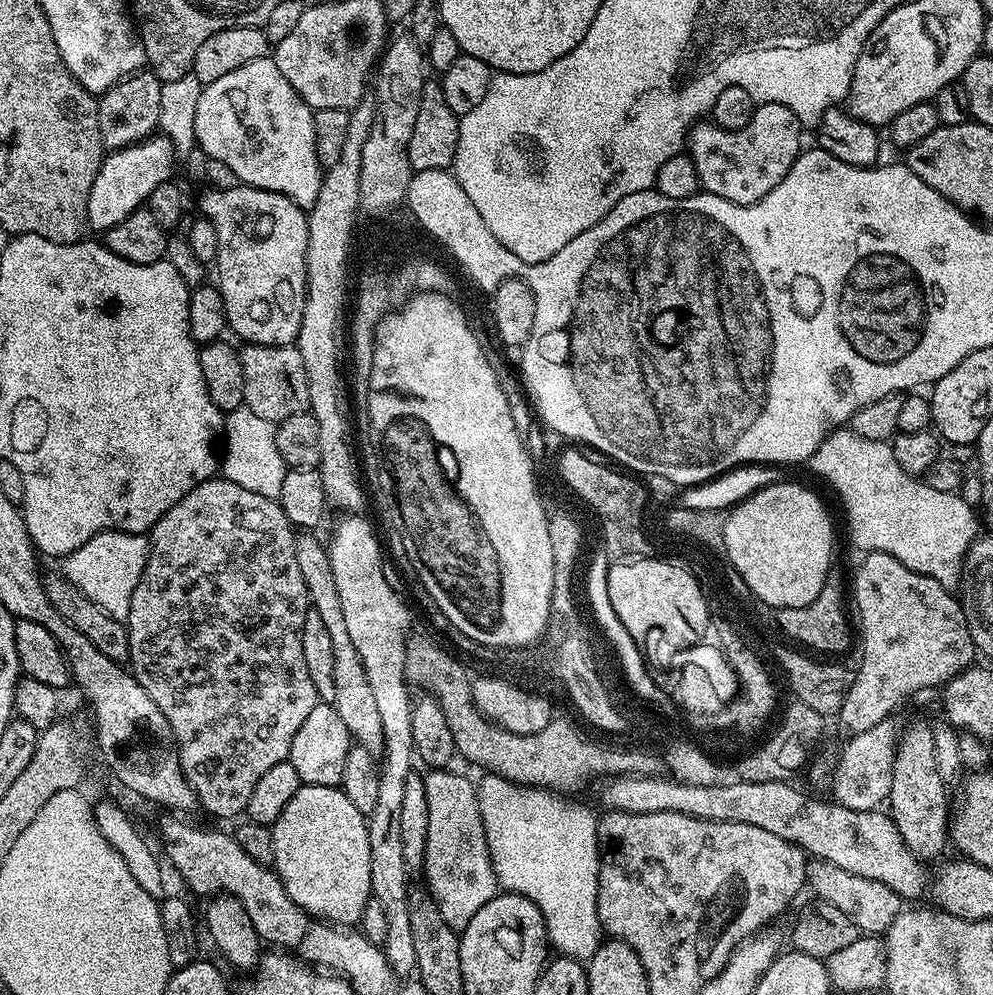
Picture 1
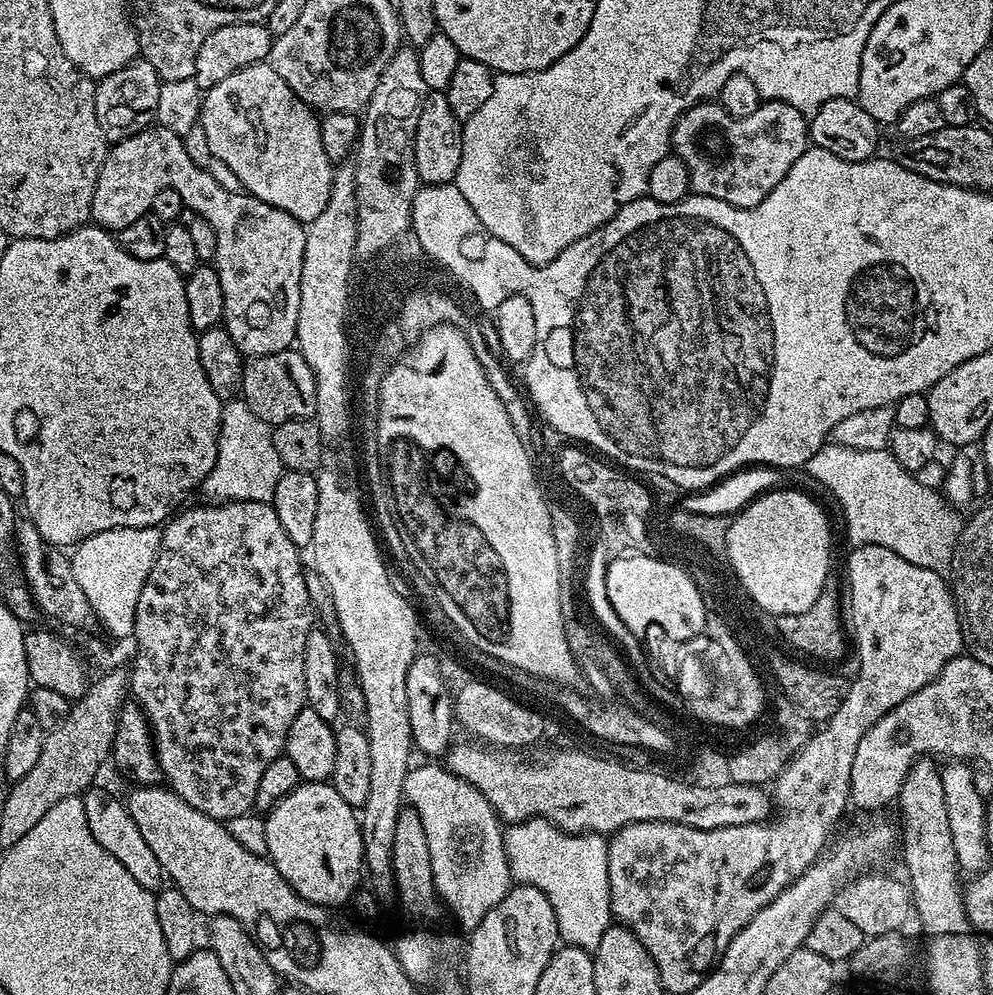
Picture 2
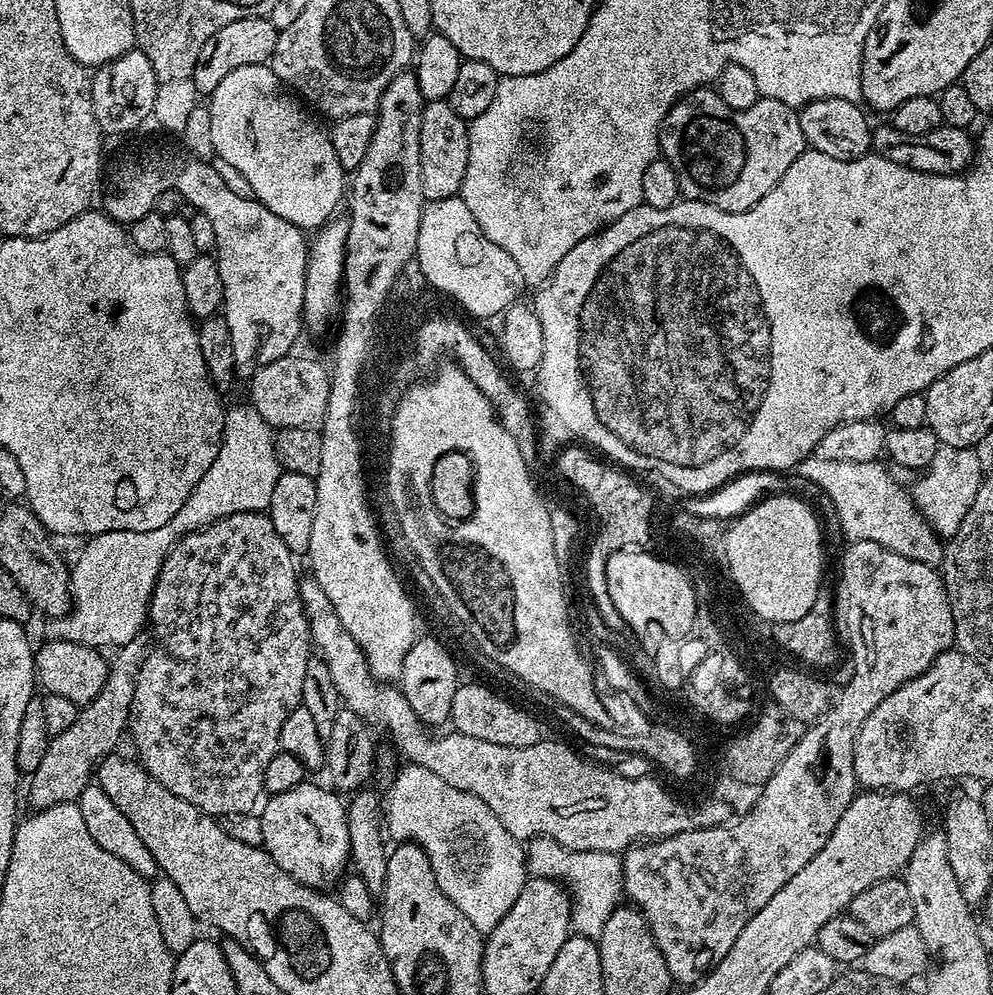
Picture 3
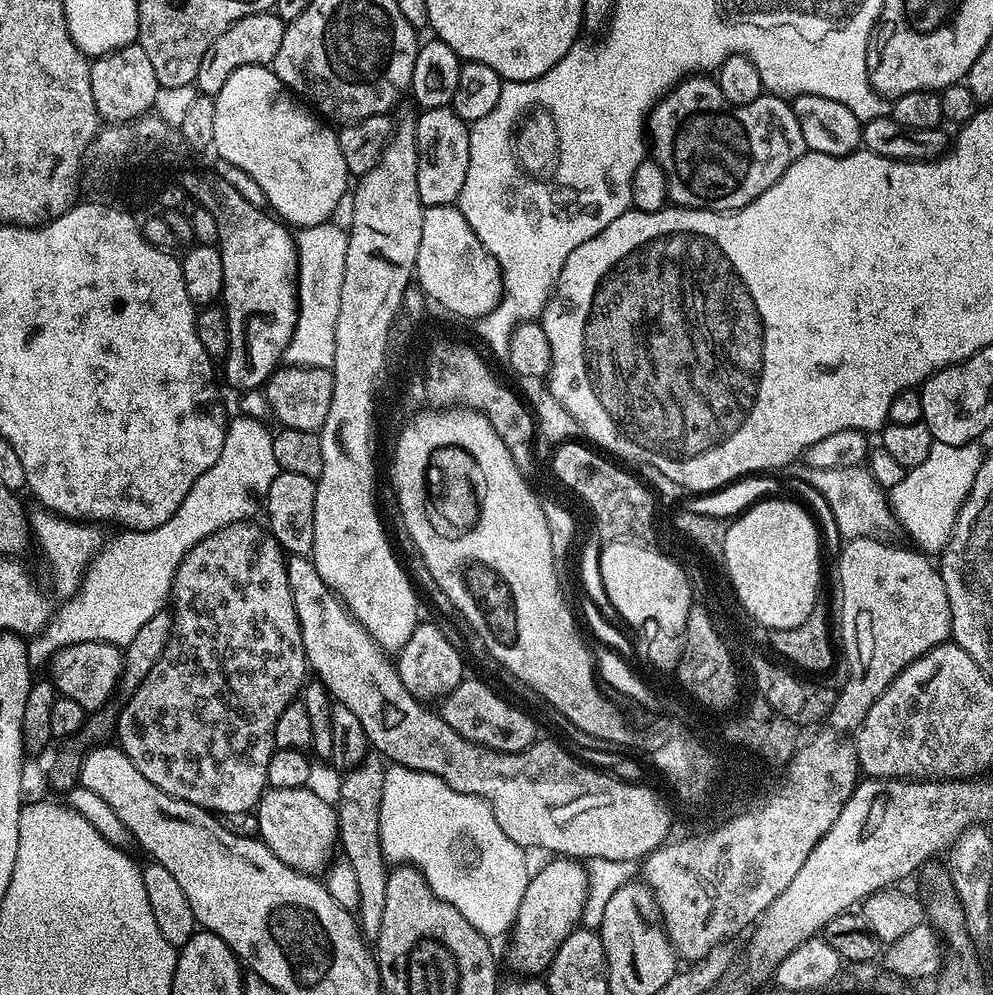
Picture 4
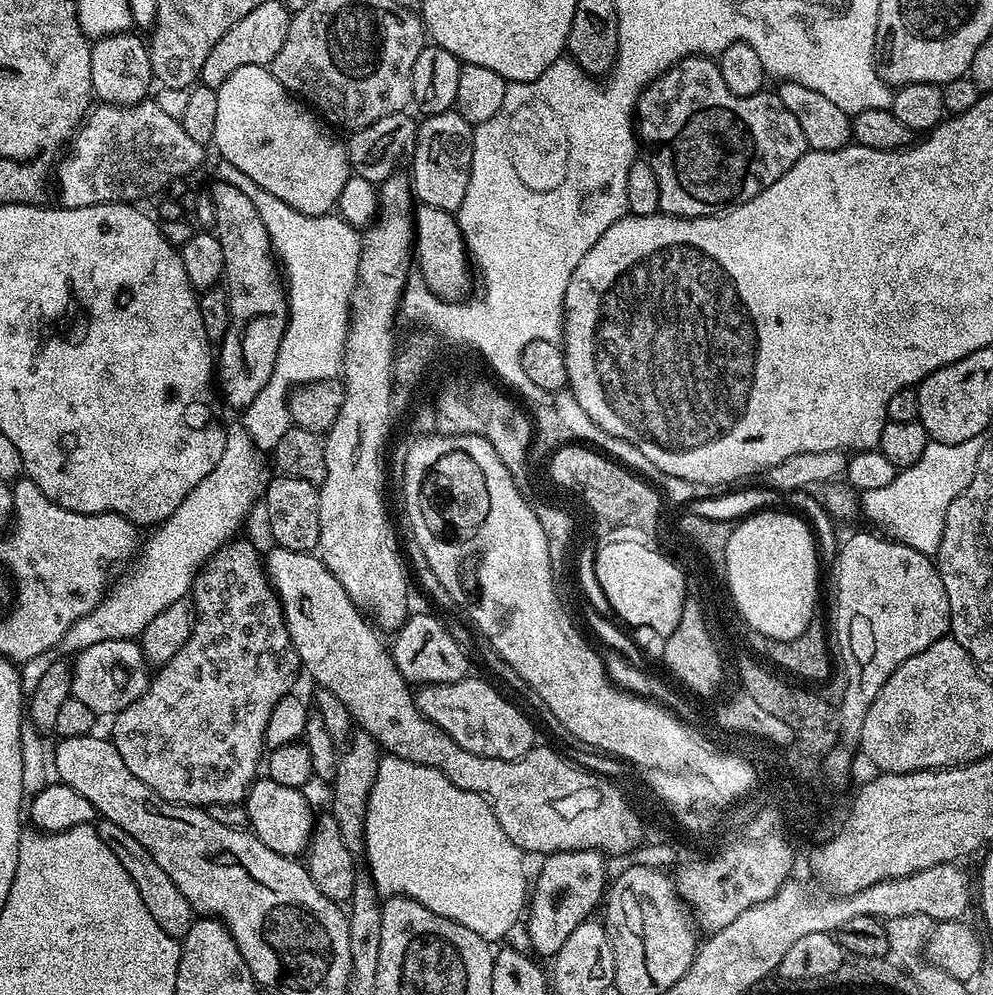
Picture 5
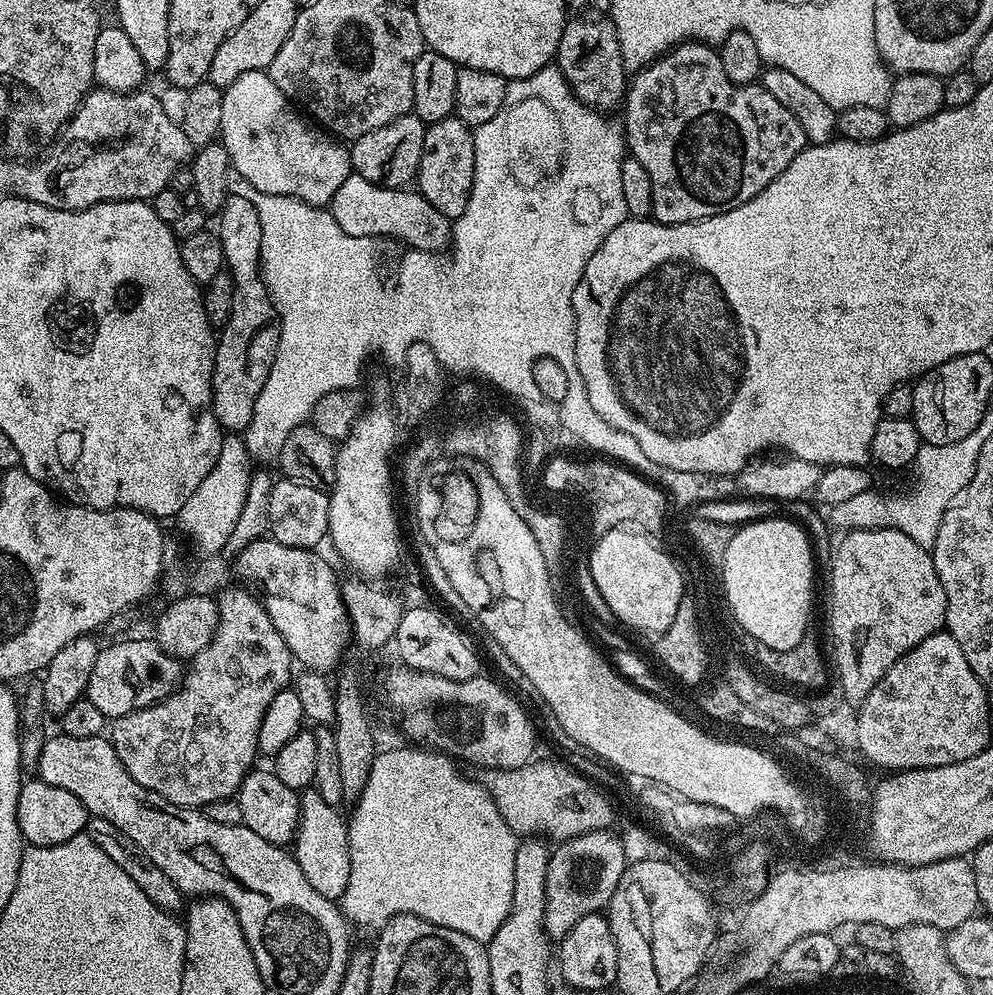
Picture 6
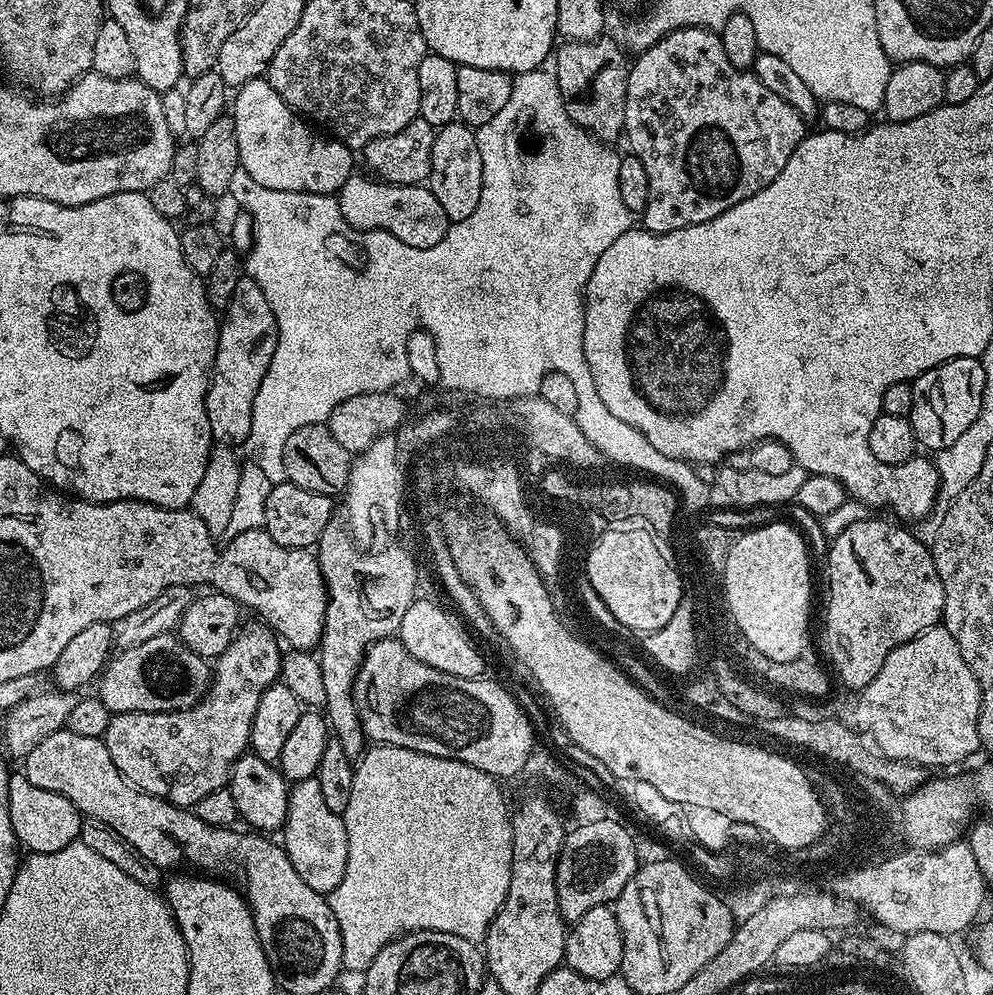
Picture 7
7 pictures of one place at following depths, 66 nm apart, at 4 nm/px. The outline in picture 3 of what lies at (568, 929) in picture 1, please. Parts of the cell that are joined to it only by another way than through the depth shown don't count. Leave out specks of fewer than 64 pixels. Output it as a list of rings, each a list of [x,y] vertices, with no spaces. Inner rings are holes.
[[[538,836],[526,844],[526,868],[533,877],[545,876],[566,886],[572,901],[571,931],[578,936],[598,938],[606,918],[618,907],[622,900],[624,875],[622,860],[617,853],[594,850],[593,852],[575,852],[548,836]]]

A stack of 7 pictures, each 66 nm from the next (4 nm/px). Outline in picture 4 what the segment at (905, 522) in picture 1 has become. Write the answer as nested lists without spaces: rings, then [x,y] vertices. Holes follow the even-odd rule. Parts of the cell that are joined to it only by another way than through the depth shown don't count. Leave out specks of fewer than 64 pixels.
[[[799,467],[799,478],[810,484],[825,500],[839,532],[845,541],[858,539],[887,539],[896,530],[895,516],[869,469],[865,467],[821,468]]]

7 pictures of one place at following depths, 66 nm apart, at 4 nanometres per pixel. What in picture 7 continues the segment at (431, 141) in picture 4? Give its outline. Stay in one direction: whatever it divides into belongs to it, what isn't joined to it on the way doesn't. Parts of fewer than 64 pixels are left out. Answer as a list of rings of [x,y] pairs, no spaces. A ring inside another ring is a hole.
[[[453,122],[436,129],[434,150],[430,156],[430,174],[426,186],[446,210],[449,222],[470,218],[482,194],[482,154],[478,154],[476,133],[463,122]]]

